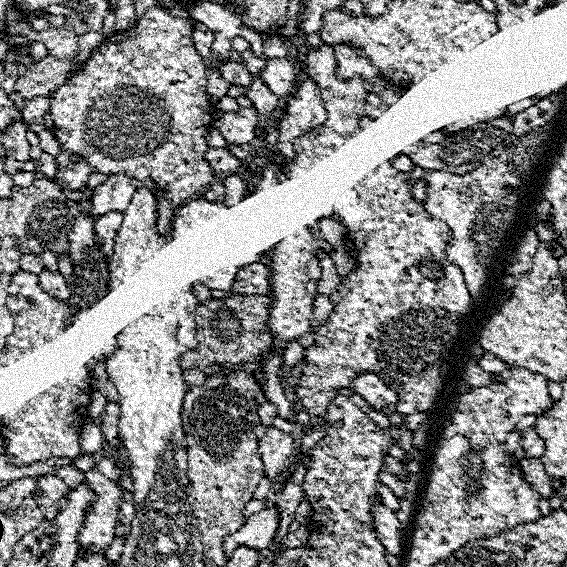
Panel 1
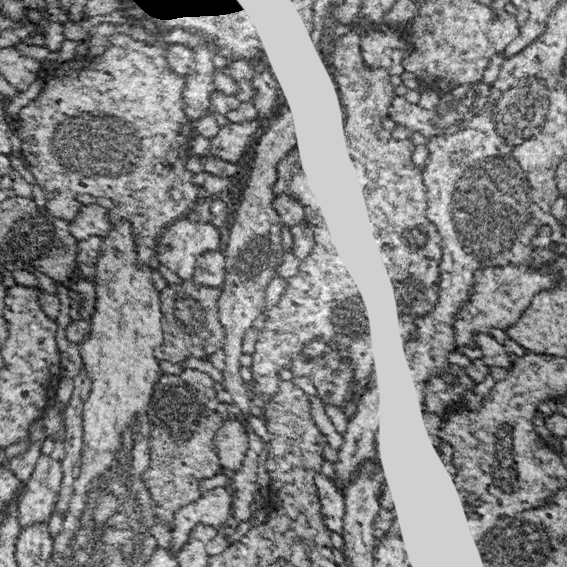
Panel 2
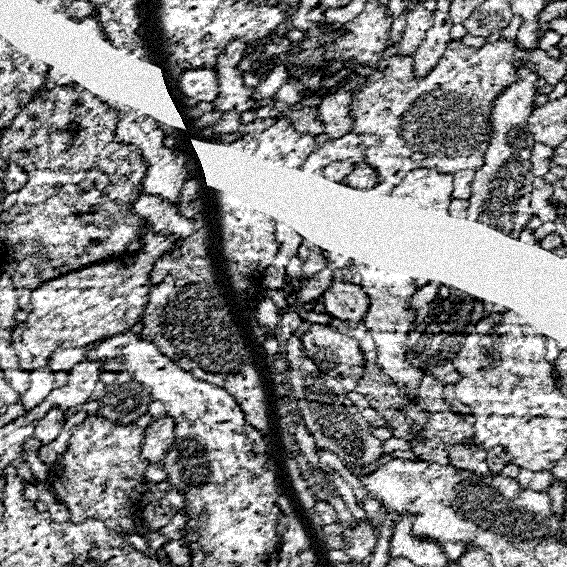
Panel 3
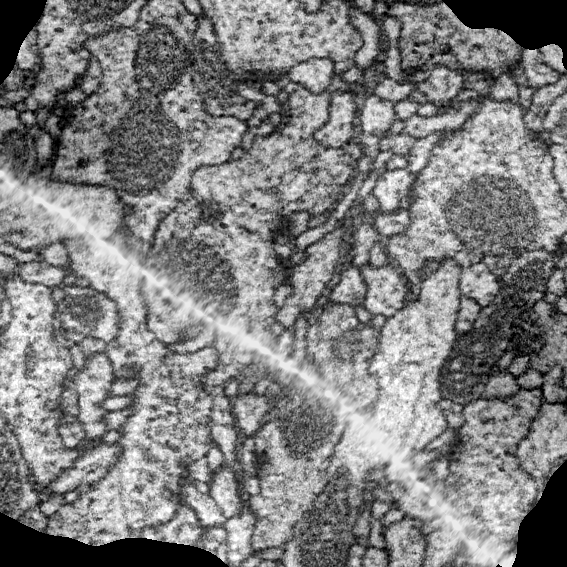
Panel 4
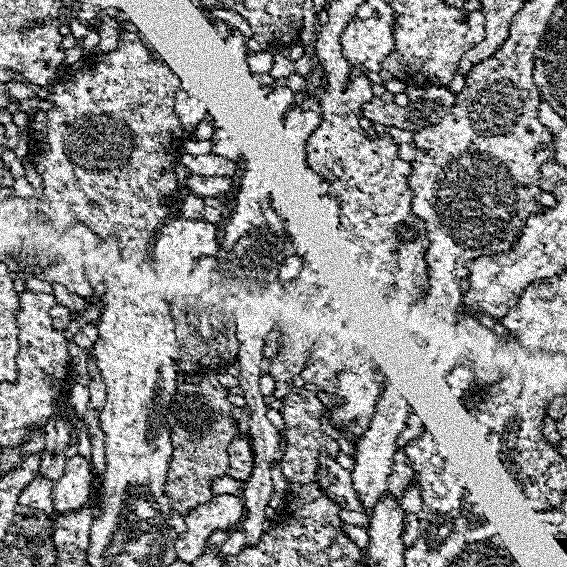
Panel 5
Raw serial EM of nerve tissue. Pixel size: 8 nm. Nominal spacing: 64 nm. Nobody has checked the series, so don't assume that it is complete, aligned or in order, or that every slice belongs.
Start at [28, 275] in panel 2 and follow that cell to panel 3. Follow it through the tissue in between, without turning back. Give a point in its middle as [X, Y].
[549, 242]

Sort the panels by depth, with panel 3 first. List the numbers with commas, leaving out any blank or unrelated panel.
3, 4, 1, 2, 5

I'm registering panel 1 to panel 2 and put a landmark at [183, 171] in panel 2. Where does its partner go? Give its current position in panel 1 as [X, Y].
[203, 145]

